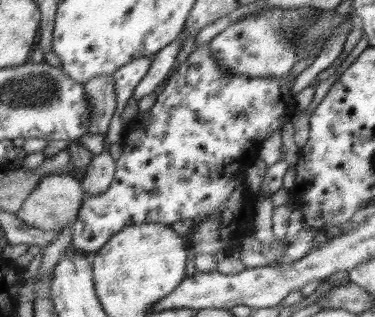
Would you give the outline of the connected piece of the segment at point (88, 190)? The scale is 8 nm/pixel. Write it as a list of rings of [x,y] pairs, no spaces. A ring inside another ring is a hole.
[[[105,136],[103,151],[91,159],[87,171],[77,185],[84,189],[86,196],[96,197],[110,186],[114,174],[115,160],[110,155],[109,144]]]

